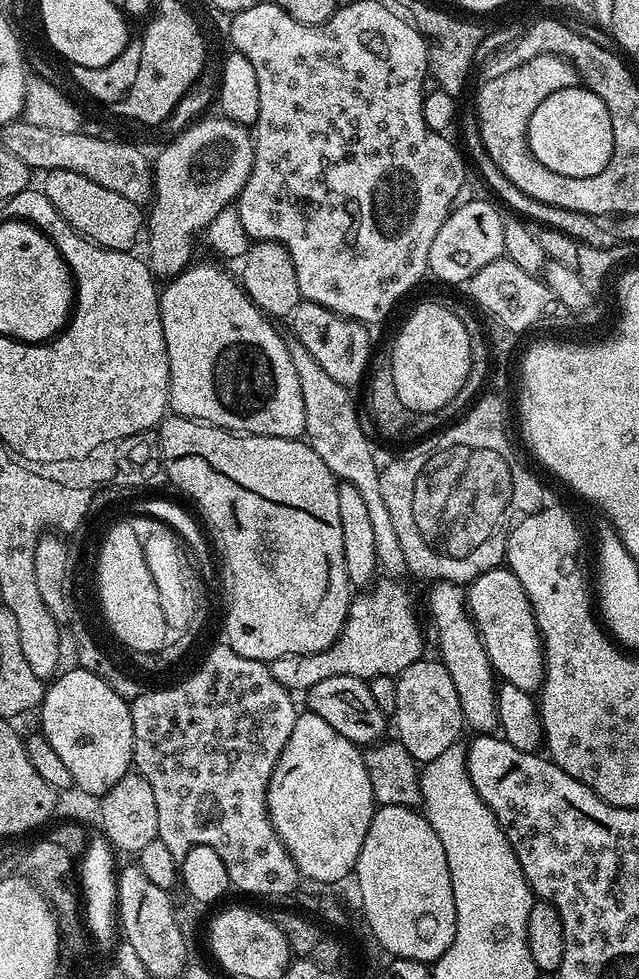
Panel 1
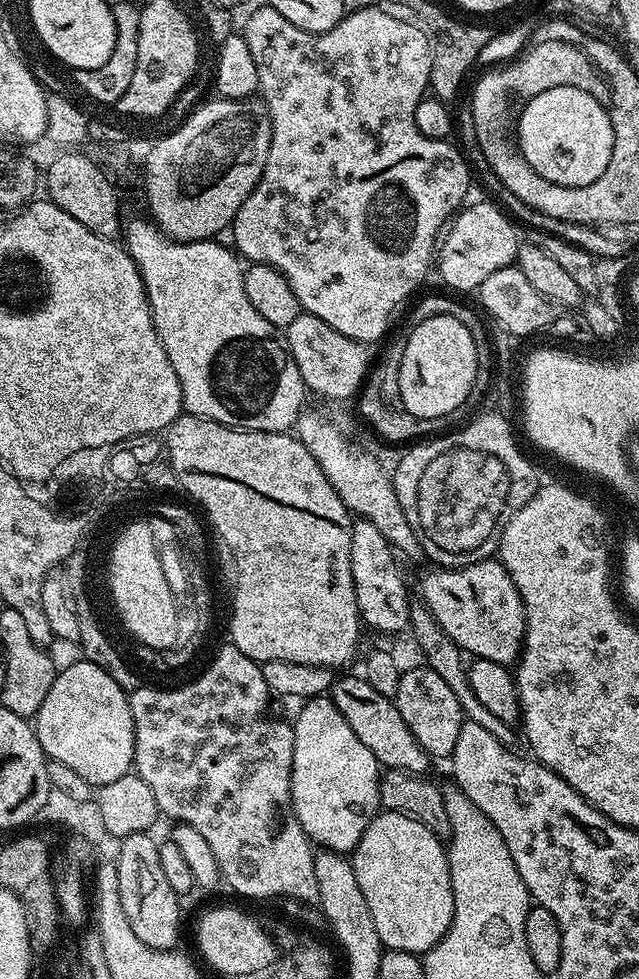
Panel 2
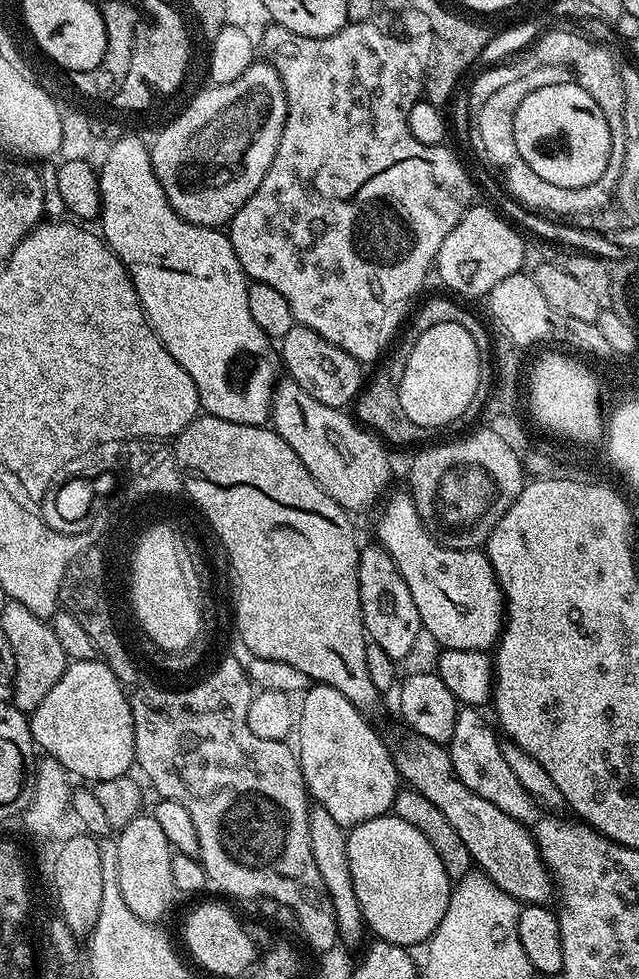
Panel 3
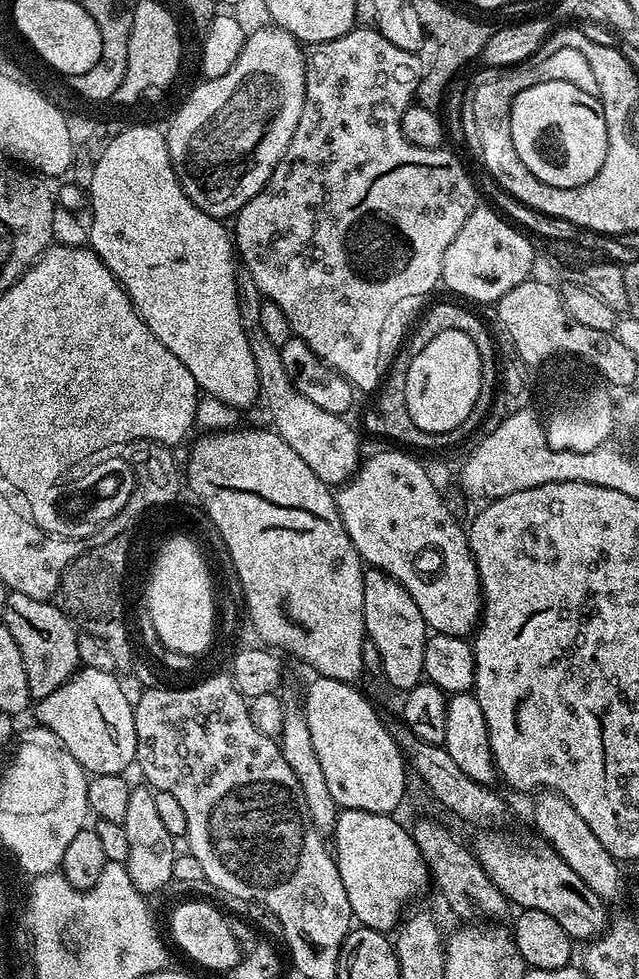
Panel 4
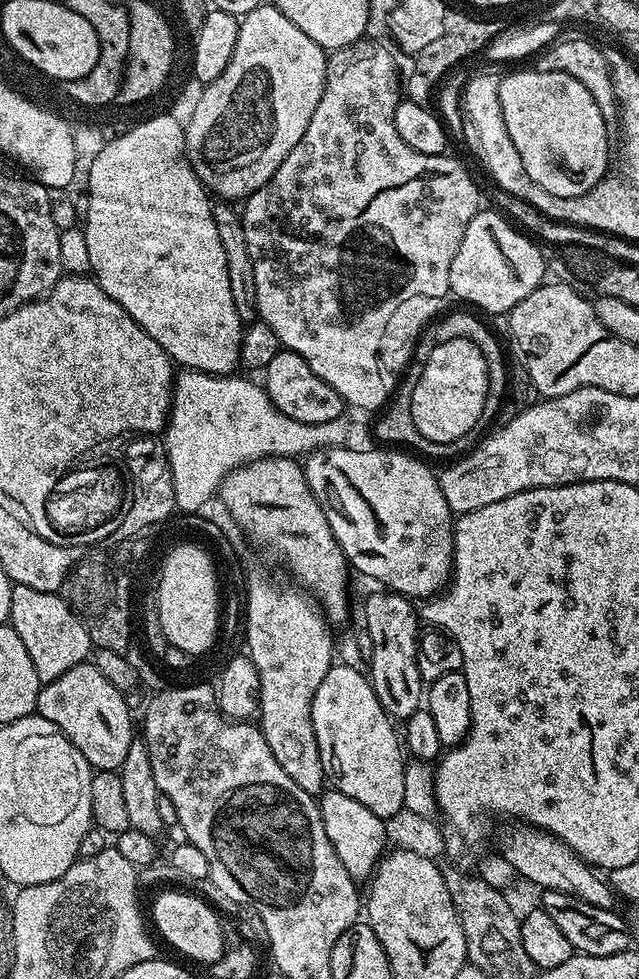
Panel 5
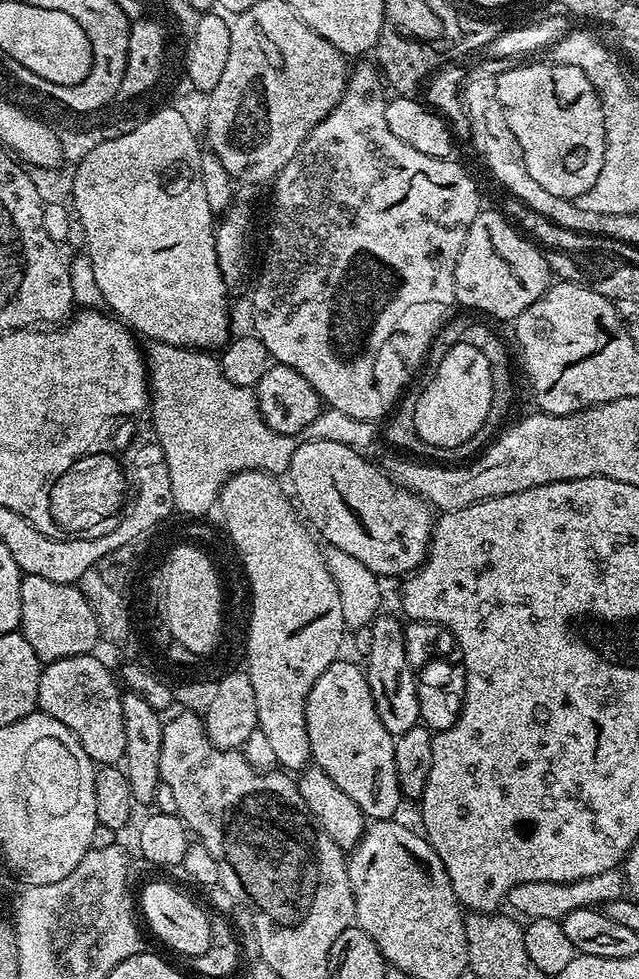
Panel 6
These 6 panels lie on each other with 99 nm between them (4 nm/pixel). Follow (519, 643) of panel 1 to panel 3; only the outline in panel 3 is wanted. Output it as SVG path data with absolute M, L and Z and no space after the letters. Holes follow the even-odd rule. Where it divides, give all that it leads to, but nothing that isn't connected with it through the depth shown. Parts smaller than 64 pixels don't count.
M407 491L396 492L383 501L376 520L375 543L394 558L394 566L406 578L414 606L418 606L423 631L440 643L441 649L488 652L504 631L506 609L504 592L488 561L487 551L480 548L447 548L425 528Z

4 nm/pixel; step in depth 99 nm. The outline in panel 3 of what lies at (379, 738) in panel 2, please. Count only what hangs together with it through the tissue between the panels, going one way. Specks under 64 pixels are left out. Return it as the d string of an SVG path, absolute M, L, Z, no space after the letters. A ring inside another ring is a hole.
M409 731L407 735L397 748L391 749L392 761L396 763L401 781L430 798L430 802L434 802L434 806L446 814L446 822L454 826L458 838L462 838L462 846L466 846L472 855L473 865L489 876L499 888L506 890L506 894L510 894L521 905L547 905L548 899L554 896L554 881L548 867L540 859L540 848L528 827L510 818L510 814L502 814L494 802L478 798L474 790L464 785L454 770L452 755L445 745L430 742L430 738L422 738L417 732Z

